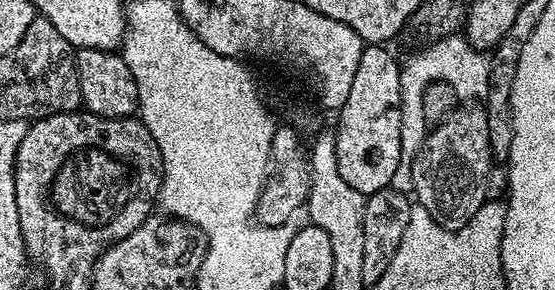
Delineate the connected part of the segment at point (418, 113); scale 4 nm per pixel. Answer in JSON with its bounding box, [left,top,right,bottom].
[391,33,490,194]

